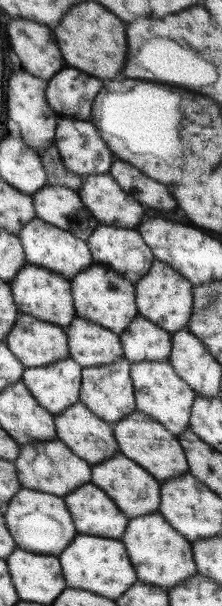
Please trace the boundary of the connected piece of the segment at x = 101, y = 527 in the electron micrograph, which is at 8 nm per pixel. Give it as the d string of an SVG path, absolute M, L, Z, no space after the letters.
M84 484L64 498L78 534L100 538L120 538L126 528L124 514L96 486Z

